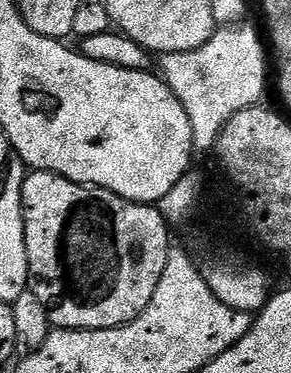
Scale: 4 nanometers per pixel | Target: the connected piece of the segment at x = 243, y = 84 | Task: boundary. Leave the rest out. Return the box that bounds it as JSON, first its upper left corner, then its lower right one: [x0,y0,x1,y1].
[157,22,269,153]

